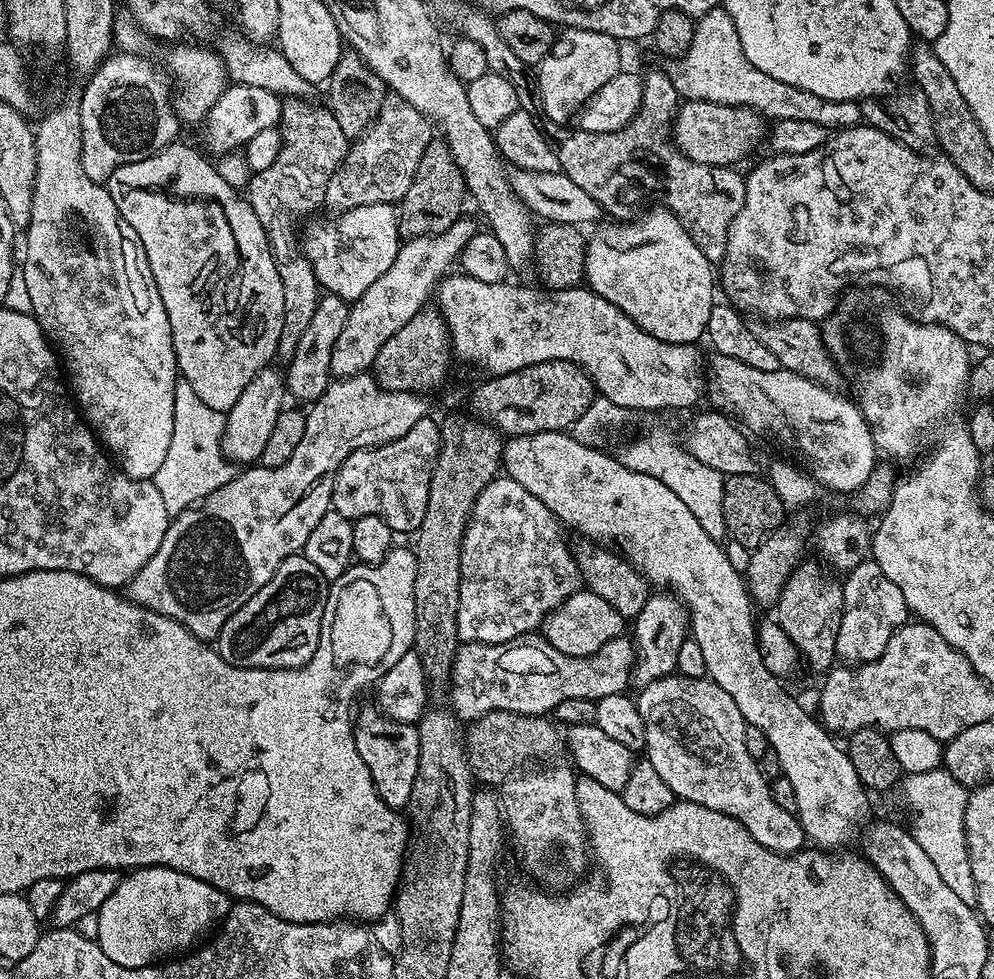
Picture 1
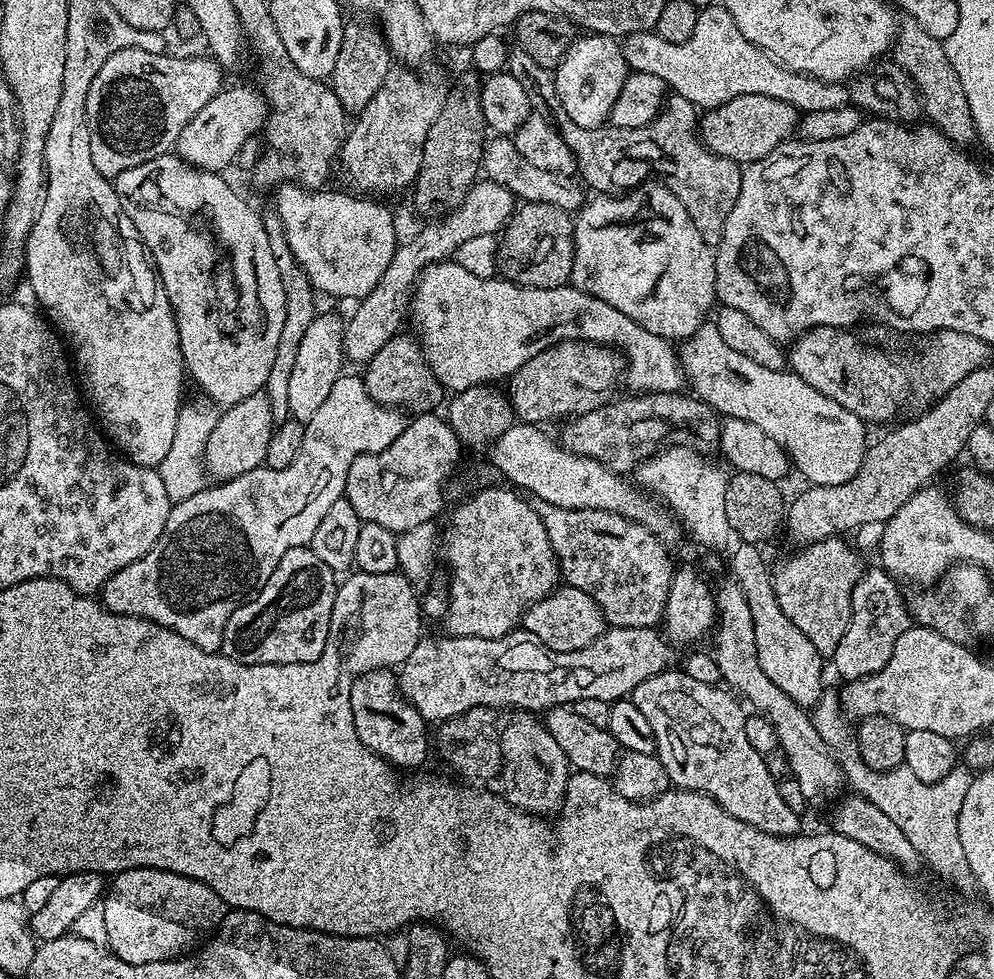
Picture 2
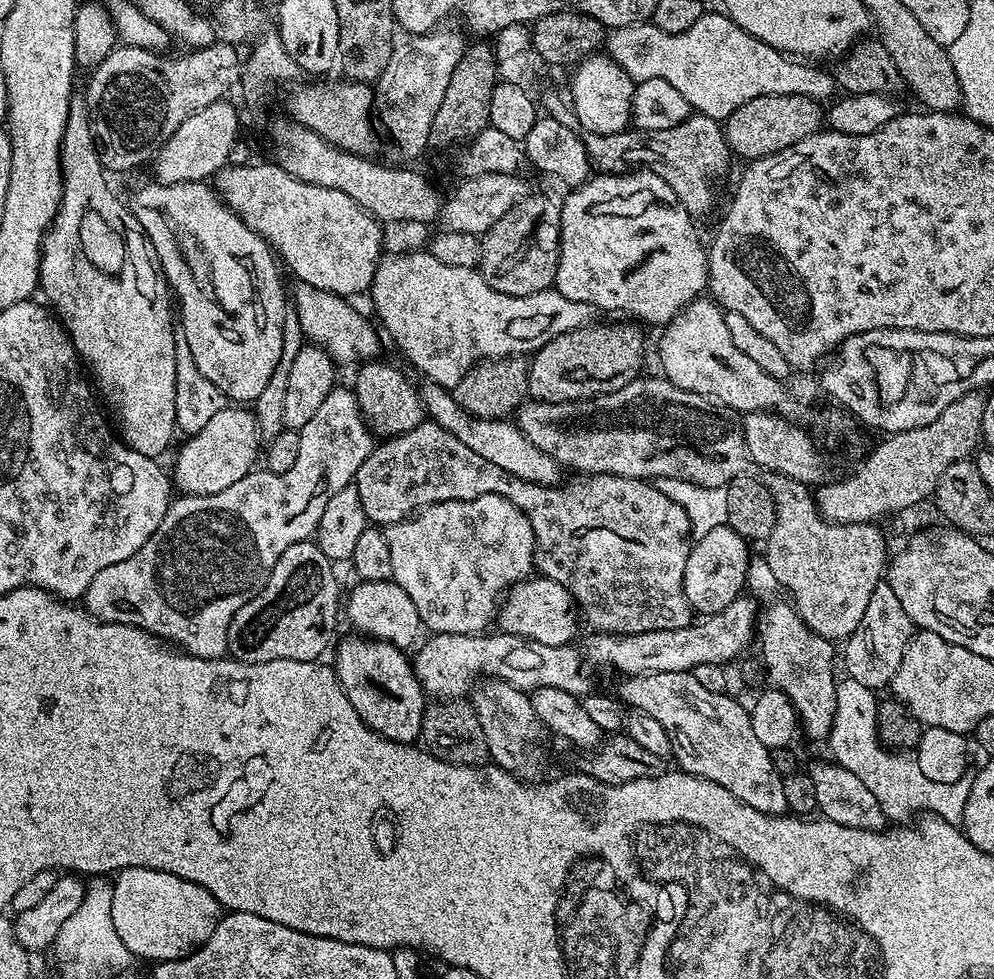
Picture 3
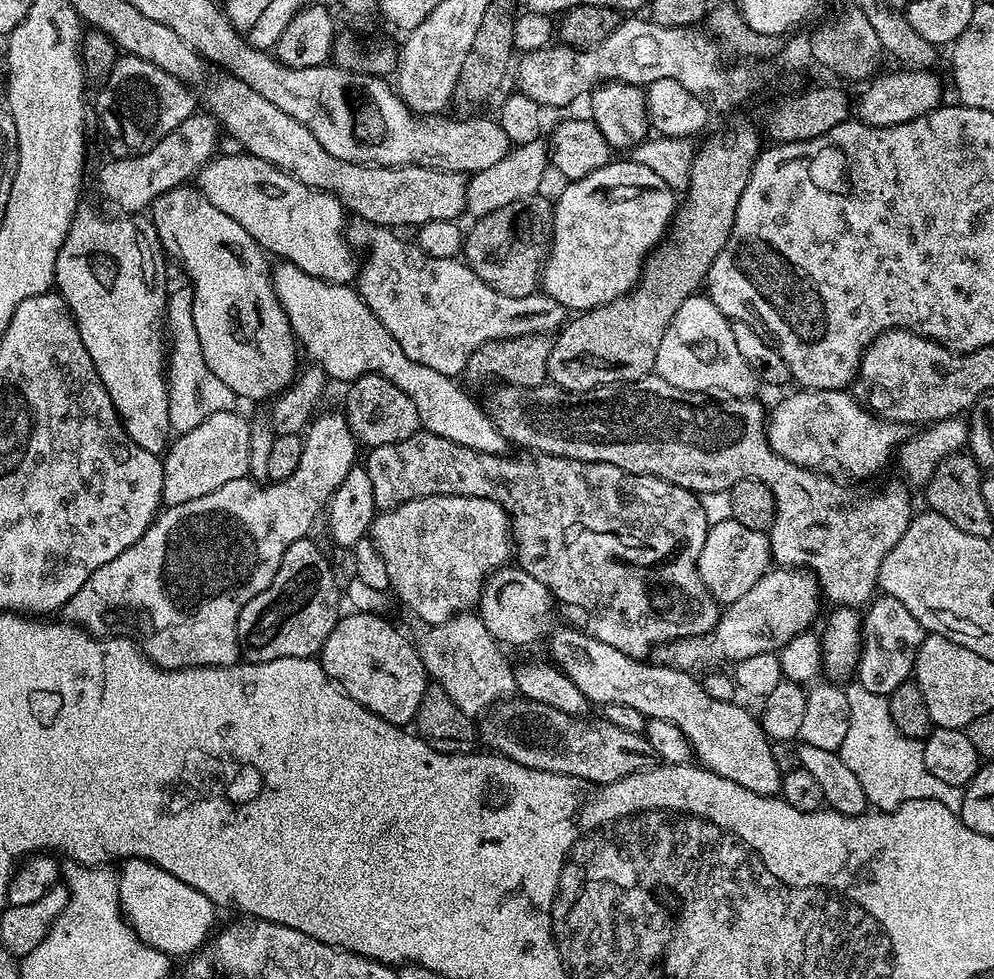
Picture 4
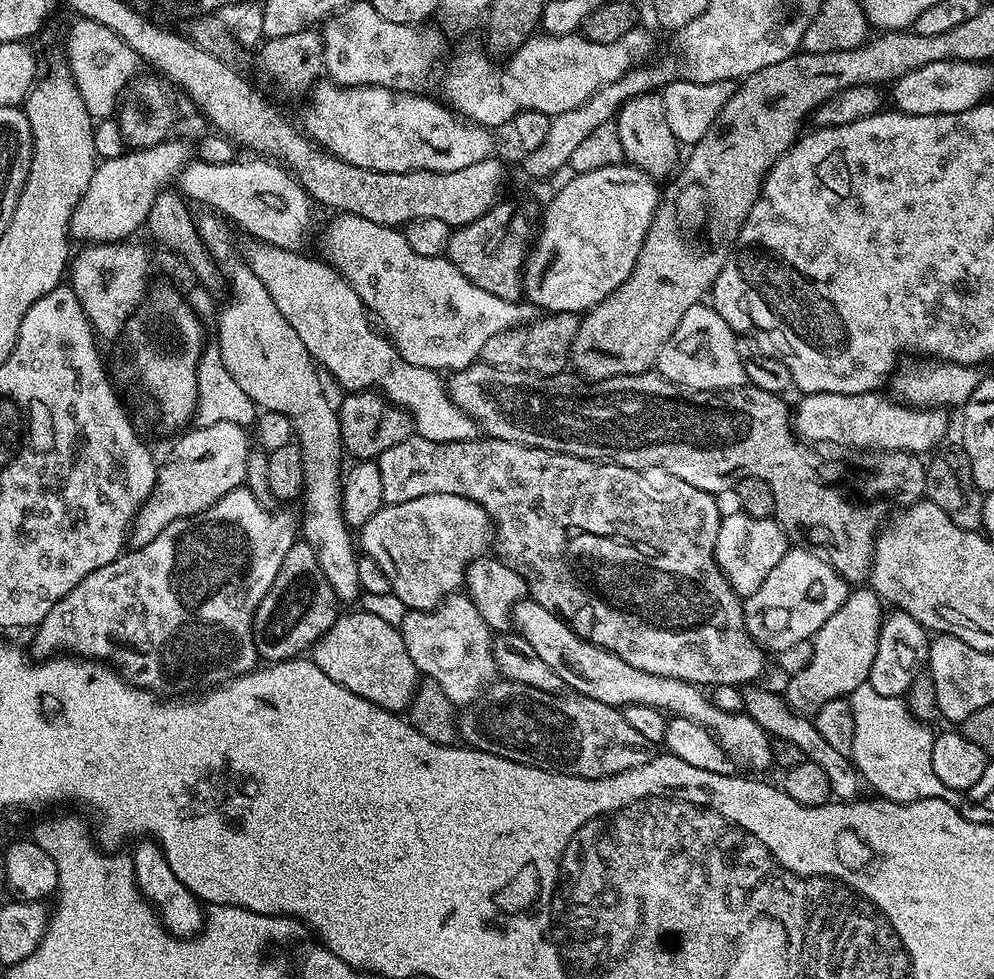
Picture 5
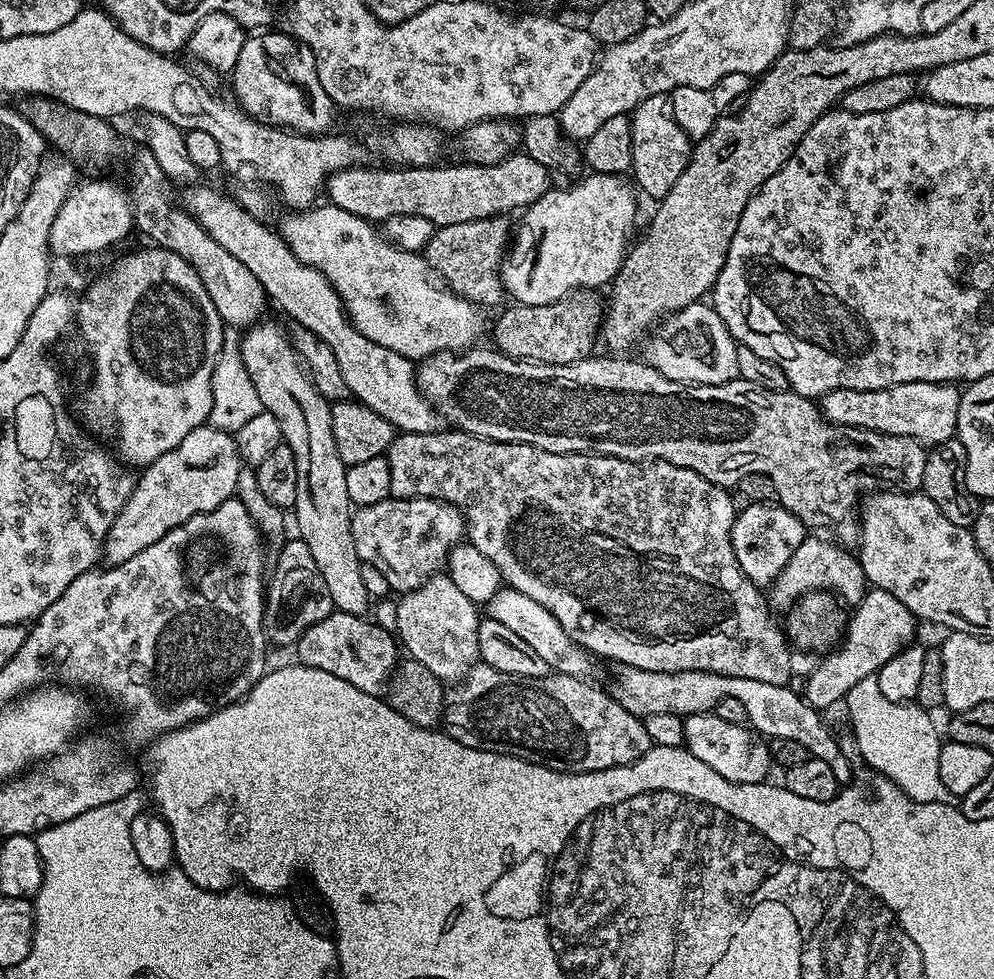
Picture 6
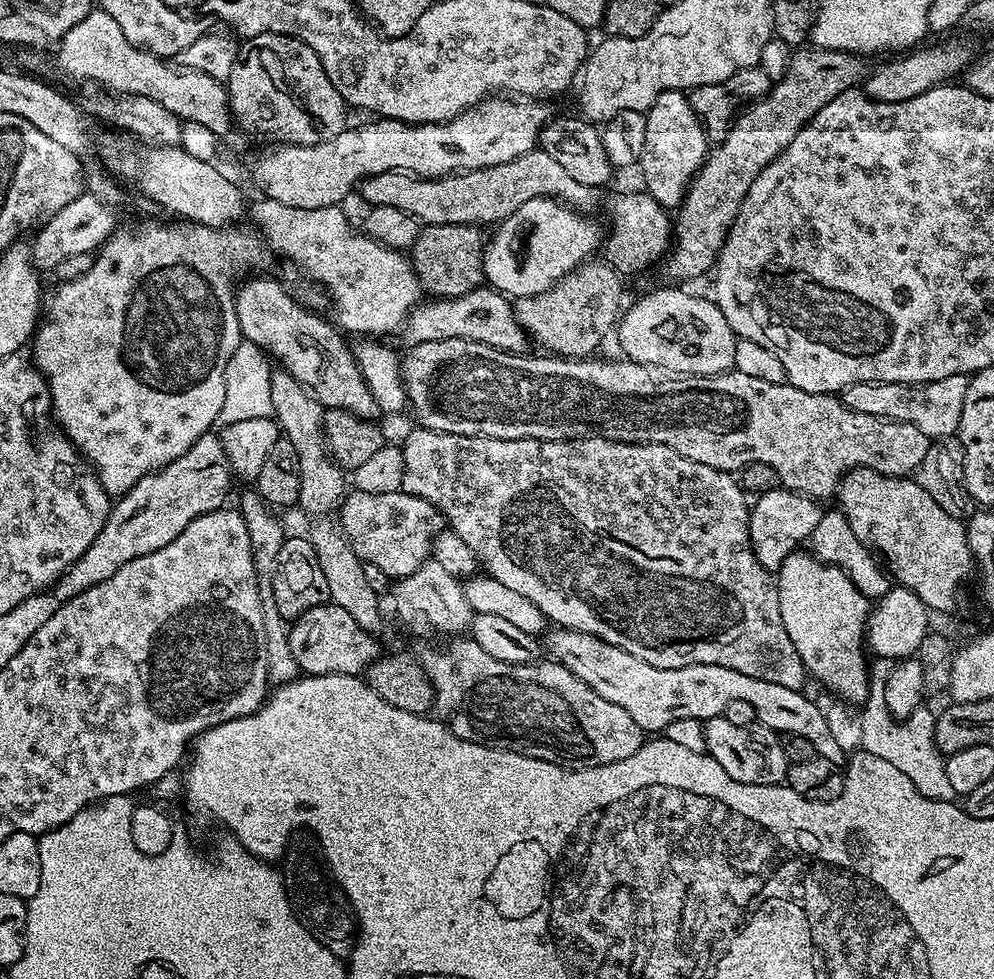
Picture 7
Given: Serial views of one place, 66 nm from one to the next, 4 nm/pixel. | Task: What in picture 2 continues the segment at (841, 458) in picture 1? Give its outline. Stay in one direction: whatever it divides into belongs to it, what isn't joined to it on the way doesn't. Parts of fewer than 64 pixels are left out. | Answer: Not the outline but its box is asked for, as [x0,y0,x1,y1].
[678,322,869,486]

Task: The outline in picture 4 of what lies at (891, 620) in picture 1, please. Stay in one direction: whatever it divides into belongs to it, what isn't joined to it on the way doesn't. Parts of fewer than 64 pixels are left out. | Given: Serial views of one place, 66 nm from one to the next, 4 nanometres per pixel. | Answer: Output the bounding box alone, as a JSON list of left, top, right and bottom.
[855,594,926,697]

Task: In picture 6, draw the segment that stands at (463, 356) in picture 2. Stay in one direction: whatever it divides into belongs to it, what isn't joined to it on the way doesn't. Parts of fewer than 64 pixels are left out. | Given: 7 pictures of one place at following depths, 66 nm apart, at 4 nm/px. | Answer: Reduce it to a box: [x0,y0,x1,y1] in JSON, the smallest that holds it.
[278,202,485,362]

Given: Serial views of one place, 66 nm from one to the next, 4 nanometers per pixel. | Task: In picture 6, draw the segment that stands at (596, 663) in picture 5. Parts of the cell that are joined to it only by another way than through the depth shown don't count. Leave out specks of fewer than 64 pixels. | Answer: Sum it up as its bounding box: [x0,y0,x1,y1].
[486,586,593,680]

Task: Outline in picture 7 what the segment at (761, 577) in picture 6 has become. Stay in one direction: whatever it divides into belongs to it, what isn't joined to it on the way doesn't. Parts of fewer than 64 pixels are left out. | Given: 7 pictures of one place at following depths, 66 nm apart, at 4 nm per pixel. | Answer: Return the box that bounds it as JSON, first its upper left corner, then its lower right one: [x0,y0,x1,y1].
[748,486,822,570]

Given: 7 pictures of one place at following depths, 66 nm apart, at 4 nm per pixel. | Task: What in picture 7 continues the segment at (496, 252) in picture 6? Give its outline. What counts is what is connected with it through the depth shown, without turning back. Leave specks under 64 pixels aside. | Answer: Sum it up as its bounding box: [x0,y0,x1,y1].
[410,224,486,298]

